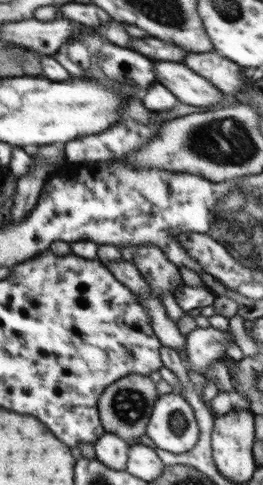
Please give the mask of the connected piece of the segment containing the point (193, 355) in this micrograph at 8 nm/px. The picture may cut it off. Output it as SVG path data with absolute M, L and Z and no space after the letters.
M214 327L197 328L186 335L186 339L188 371L195 371L202 375L206 375L207 367L220 360L224 355L228 355L229 345L235 343L231 331L222 331Z

